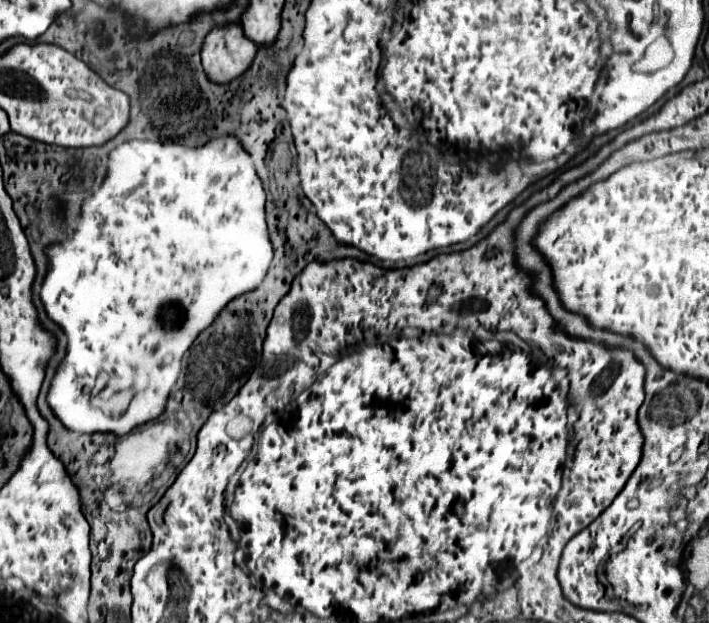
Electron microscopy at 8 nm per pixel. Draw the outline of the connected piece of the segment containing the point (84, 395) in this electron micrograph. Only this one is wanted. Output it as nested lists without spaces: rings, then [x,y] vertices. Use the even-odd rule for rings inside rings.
[[[221,137],[221,141],[211,141],[209,145],[197,149],[181,147],[177,143],[127,141],[111,153],[109,173],[103,185],[99,187],[99,191],[91,197],[91,201],[83,205],[83,217],[79,221],[73,239],[65,245],[47,247],[47,257],[49,257],[49,273],[43,281],[41,299],[45,303],[49,319],[53,319],[69,337],[67,355],[47,395],[49,405],[53,413],[61,419],[61,423],[71,431],[125,435],[133,427],[149,419],[155,419],[163,413],[167,395],[171,393],[173,383],[177,381],[177,373],[181,367],[179,363],[183,361],[183,355],[189,351],[197,333],[201,333],[201,329],[209,327],[211,321],[215,321],[215,317],[231,301],[231,297],[237,297],[245,291],[253,291],[265,279],[265,273],[273,259],[273,247],[265,223],[265,191],[261,179],[255,173],[249,153],[239,145],[237,137]],[[119,393],[125,393],[131,401],[115,401]]]

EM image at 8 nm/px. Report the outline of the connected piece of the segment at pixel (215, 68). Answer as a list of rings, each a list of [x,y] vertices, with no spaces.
[[[227,25],[215,27],[207,35],[201,61],[213,83],[231,83],[251,67],[255,53],[257,45],[243,35],[241,25]]]

